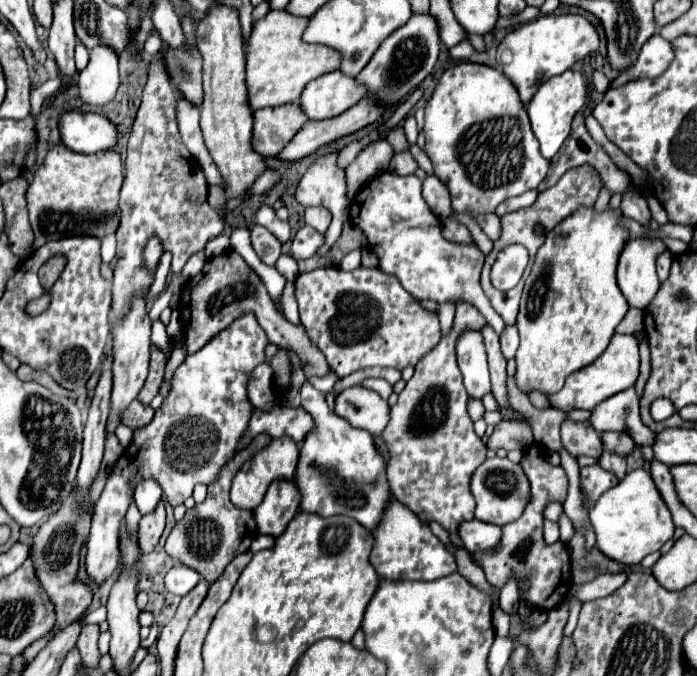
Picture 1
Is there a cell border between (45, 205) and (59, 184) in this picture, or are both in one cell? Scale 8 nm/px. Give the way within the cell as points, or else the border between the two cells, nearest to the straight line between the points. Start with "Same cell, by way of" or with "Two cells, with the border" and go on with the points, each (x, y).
Same cell, by way of (55, 195)

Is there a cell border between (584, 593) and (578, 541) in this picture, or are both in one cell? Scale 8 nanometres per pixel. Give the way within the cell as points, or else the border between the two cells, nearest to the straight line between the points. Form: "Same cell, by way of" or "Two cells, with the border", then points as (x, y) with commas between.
Two cells, with the border (572, 586), (583, 586), (584, 584), (587, 584), (588, 582), (594, 580), (596, 576), (601, 576), (602, 574), (619, 574), (622, 572), (628, 572)

